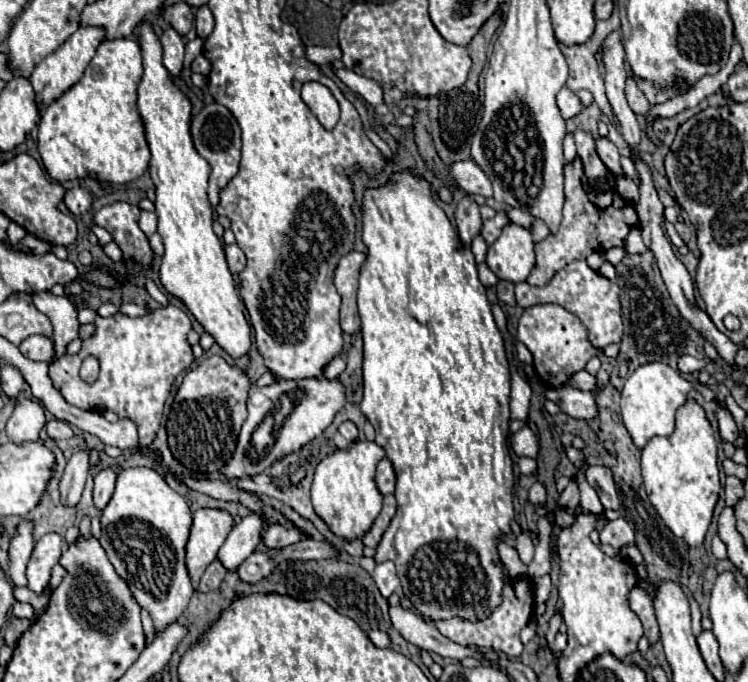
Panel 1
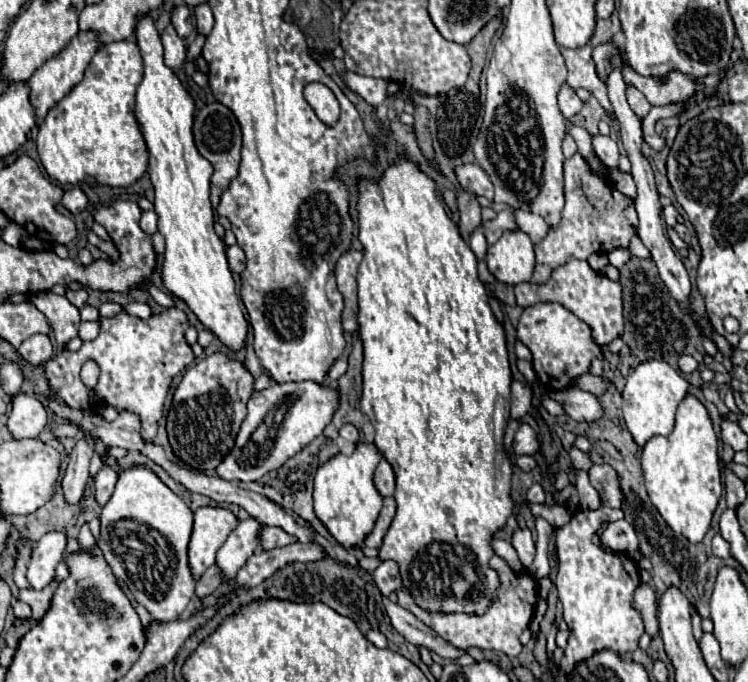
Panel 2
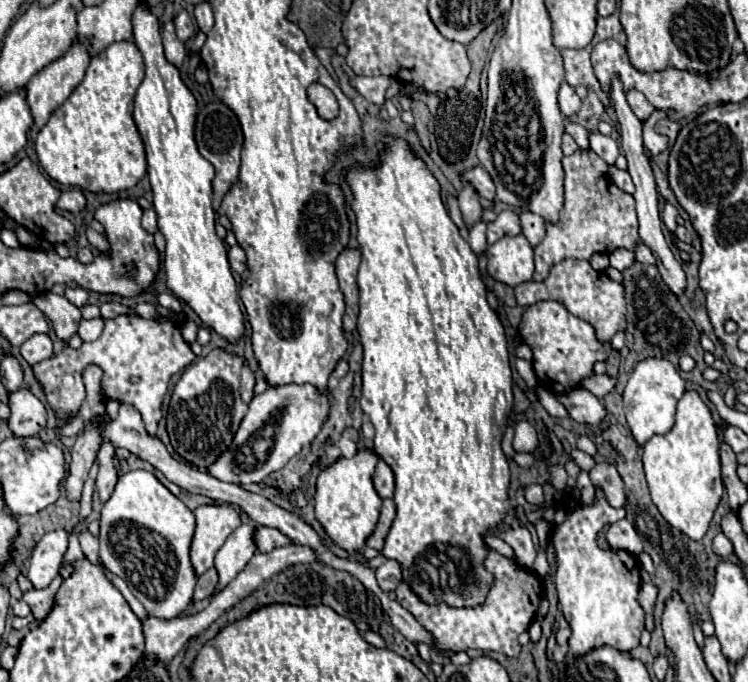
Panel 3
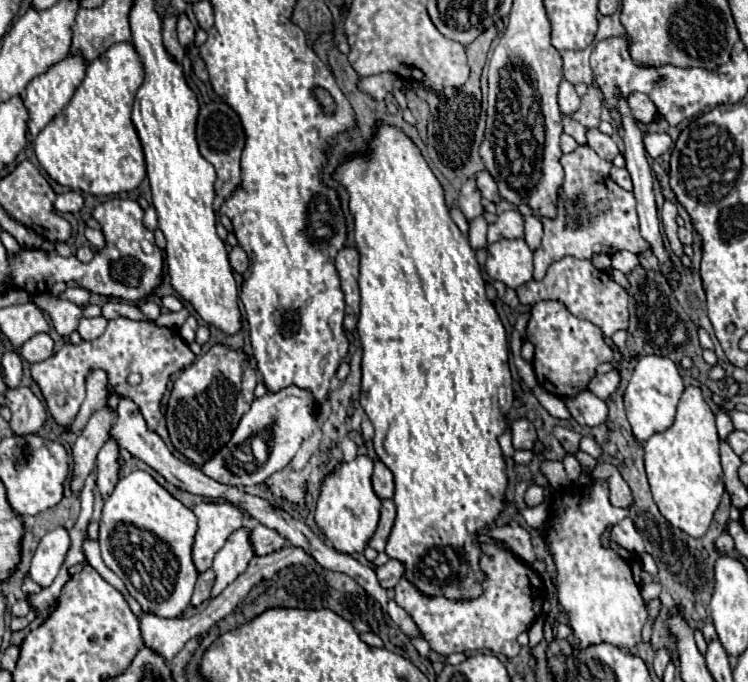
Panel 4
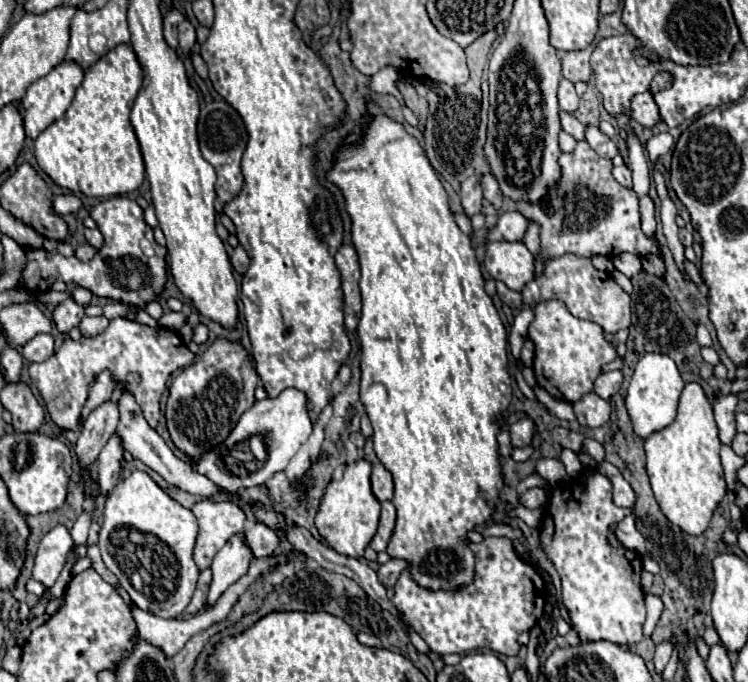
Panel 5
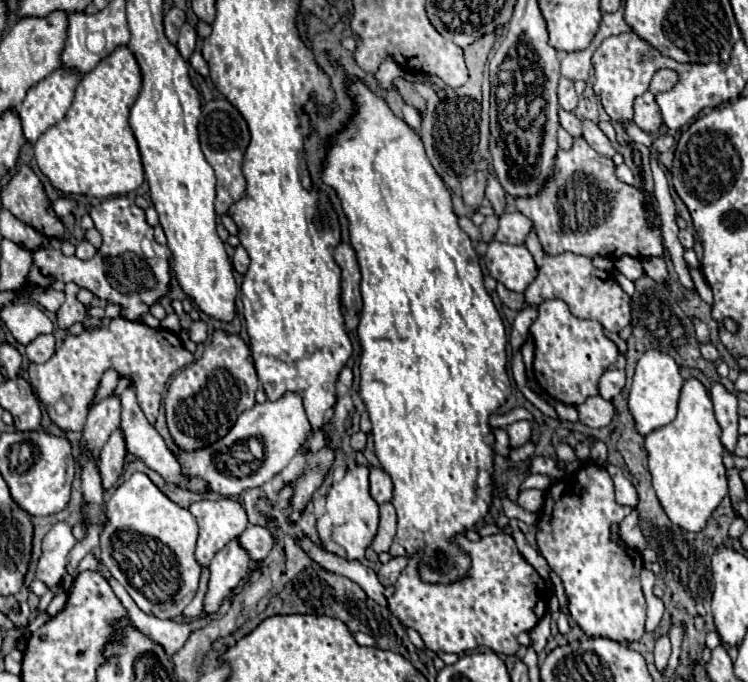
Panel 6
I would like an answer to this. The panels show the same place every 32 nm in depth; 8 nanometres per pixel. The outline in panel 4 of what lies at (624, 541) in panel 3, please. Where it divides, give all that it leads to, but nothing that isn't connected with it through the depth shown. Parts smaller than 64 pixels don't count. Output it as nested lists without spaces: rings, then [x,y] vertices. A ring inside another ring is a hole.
[[[624,518],[622,522],[618,522],[618,524],[612,528],[610,536],[612,536],[622,548],[626,548],[626,550],[630,550],[630,552],[636,552],[636,554],[642,554],[642,552],[644,552],[644,538],[640,536],[640,532],[636,530],[636,526],[634,526],[634,522],[632,522],[630,518]]]

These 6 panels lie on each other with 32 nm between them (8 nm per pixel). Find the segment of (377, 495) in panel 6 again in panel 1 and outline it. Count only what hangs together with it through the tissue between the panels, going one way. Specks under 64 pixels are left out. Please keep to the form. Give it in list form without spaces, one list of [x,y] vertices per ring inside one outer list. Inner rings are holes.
[[[382,458],[376,468],[376,486],[386,496],[386,494],[394,494],[394,484],[396,484],[394,468],[388,458]]]

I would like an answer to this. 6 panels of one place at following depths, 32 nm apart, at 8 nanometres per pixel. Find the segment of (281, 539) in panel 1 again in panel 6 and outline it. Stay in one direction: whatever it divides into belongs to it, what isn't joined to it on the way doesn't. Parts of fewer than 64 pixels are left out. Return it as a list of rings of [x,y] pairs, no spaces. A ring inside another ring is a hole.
[[[248,526],[240,536],[238,536],[238,544],[248,552],[252,562],[260,562],[268,556],[274,540],[272,534],[262,528],[262,526]]]

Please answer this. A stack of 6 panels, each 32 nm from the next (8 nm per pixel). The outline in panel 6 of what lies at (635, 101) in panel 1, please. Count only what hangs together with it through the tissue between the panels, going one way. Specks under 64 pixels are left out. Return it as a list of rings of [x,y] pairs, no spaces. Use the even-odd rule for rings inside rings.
[[[648,92],[640,98],[636,98],[634,102],[634,122],[646,132],[646,134],[656,134],[664,120],[662,120],[662,114],[660,114],[660,108],[654,100],[654,94]]]

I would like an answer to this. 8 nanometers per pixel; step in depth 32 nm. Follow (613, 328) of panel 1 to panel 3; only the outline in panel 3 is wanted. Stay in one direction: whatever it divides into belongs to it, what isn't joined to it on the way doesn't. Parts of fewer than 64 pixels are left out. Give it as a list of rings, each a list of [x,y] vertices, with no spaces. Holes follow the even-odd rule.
[[[566,258],[560,264],[550,268],[550,274],[542,282],[524,282],[514,288],[516,300],[520,306],[532,306],[540,300],[562,302],[574,316],[590,322],[602,342],[612,340],[618,330],[626,330],[626,298],[624,286],[610,280],[606,272],[598,272],[590,266],[588,260]]]

